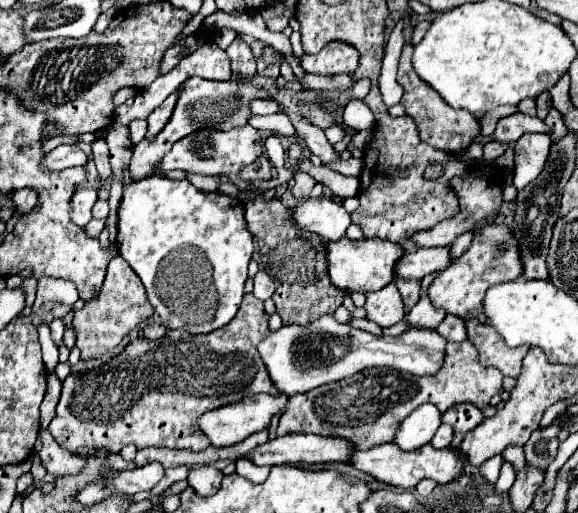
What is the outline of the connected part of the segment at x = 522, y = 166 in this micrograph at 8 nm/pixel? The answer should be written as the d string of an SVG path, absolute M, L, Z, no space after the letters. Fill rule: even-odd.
M523 134L517 140L513 170L513 186L517 190L529 186L529 182L533 182L541 174L549 158L549 148L551 148L549 134Z

